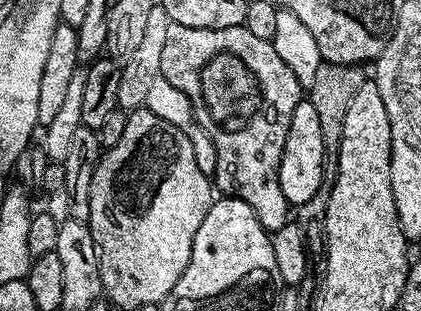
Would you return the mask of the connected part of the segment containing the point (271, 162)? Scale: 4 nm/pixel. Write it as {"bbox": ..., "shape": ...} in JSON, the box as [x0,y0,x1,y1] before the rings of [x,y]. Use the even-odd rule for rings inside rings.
{"bbox":[159,24,305,233],"shape":[[[171,24],[165,34],[165,47],[161,51],[159,75],[169,79],[173,87],[185,91],[197,123],[201,123],[209,139],[213,139],[213,147],[217,151],[214,188],[224,197],[236,197],[249,203],[249,207],[253,207],[253,215],[257,215],[261,227],[268,233],[275,233],[285,227],[292,216],[293,207],[281,191],[279,168],[281,155],[285,151],[285,135],[289,135],[293,111],[304,96],[305,89],[300,85],[297,75],[285,67],[285,59],[277,55],[274,44],[265,39],[257,39],[257,35],[253,35],[253,31],[249,31],[244,24],[220,29]]]}

